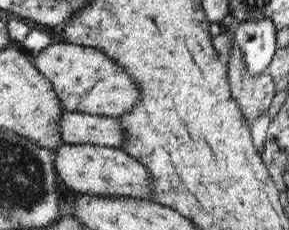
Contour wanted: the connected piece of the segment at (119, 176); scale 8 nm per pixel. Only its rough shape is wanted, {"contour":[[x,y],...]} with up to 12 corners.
{"contour":[[61,144],[70,192],[151,200],[147,169],[120,148]]}

